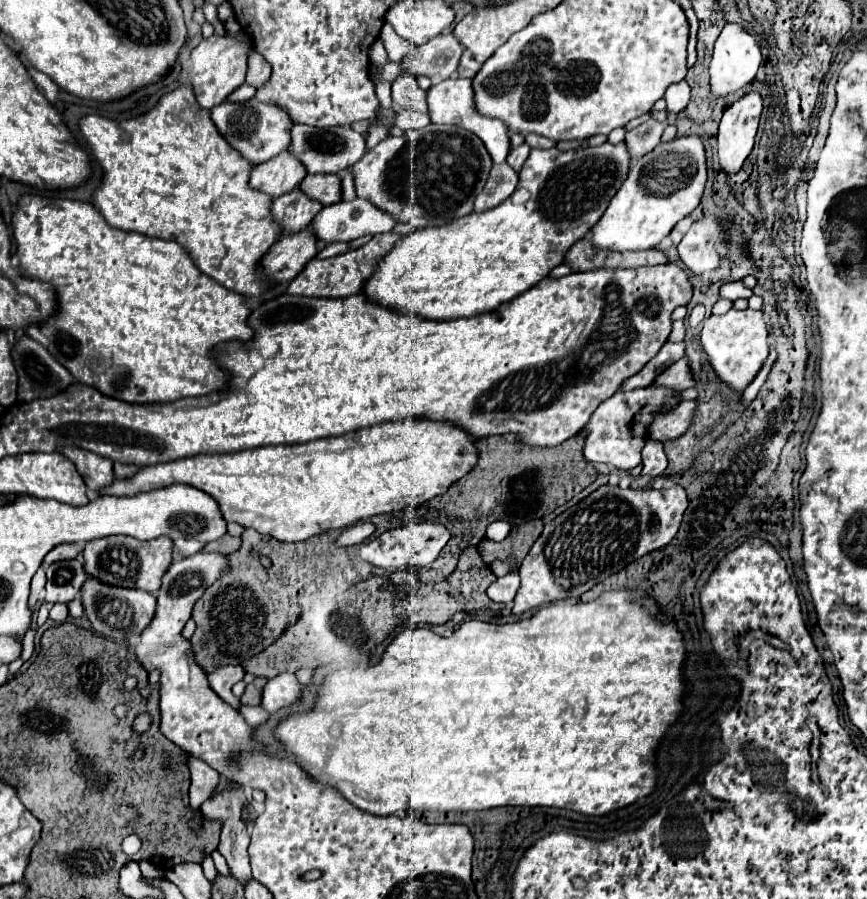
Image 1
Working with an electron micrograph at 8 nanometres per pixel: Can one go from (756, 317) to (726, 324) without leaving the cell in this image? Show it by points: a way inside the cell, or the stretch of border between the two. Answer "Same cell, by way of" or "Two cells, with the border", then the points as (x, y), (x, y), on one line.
Same cell, by way of (741, 324)

